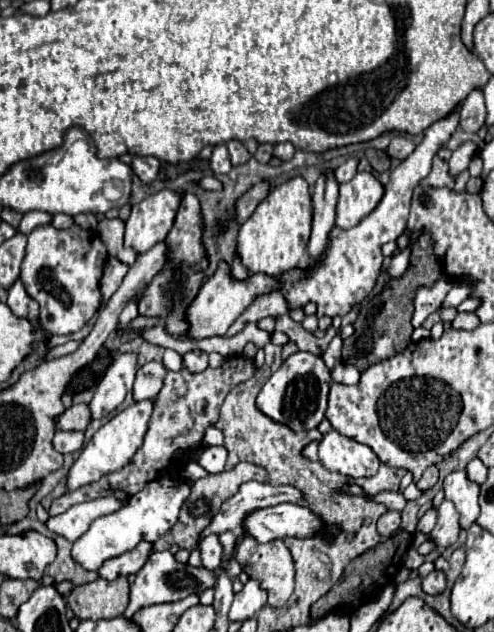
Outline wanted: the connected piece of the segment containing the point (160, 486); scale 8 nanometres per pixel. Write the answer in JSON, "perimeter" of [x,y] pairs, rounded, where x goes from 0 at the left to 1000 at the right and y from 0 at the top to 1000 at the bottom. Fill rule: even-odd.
{"perimeter":[[[330,752],[298,764],[281,780],[265,783],[253,799],[221,815],[209,815],[184,828],[184,834],[148,859],[148,884],[176,903],[196,903],[209,888],[265,872],[281,856],[318,856],[354,828],[370,793],[383,786],[383,767],[346,752]]]}

